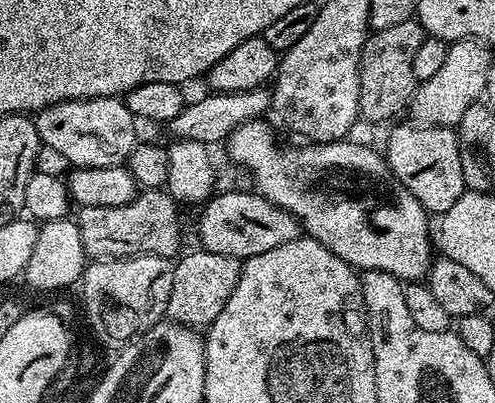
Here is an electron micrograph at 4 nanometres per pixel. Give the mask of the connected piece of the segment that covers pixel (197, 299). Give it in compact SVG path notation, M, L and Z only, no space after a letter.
M202 247L185 253L174 262L173 291L169 291L166 316L179 325L189 325L199 331L211 325L217 315L221 315L225 303L229 303L229 295L233 295L237 287L243 266L240 258L217 255Z

